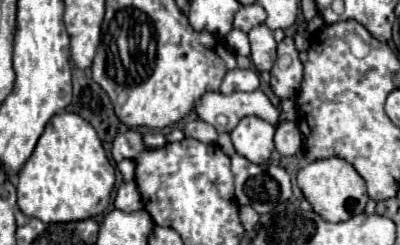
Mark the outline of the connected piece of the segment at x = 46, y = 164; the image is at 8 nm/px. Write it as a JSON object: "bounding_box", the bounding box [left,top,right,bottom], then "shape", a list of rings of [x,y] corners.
{"bounding_box":[18,114,114,222],"shape":[[[77,114],[55,115],[32,156],[18,174],[18,208],[42,222],[78,222],[102,214],[110,204],[114,166],[108,162],[96,130]]]}

